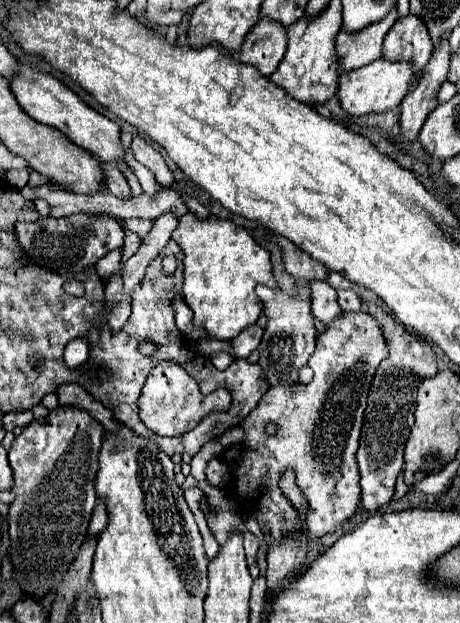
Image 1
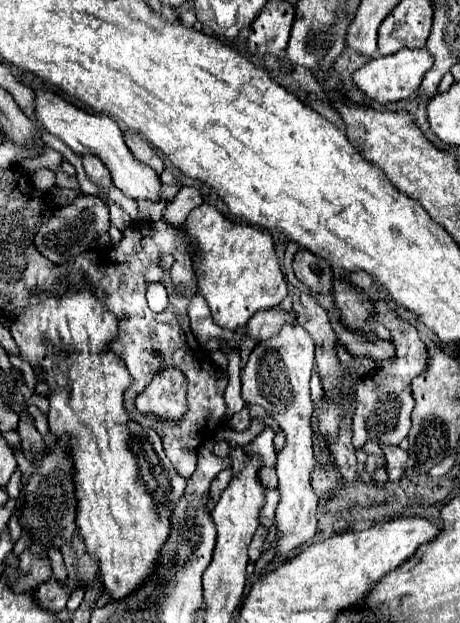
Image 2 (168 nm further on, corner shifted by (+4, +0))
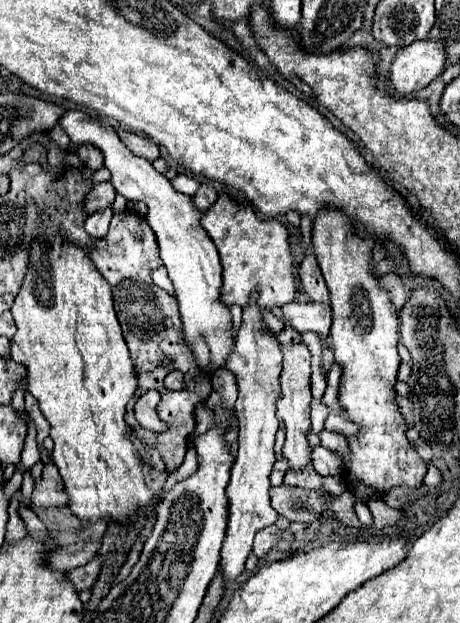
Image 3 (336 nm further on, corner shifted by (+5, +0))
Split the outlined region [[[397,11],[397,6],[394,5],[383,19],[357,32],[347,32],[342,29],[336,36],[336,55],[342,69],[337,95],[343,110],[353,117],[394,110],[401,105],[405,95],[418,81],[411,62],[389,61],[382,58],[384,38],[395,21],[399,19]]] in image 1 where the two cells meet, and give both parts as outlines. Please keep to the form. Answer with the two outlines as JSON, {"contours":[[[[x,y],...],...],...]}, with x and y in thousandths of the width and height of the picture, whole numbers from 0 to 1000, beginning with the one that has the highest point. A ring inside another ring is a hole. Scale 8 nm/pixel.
{"contours":[[[[857,8],[833,30],[776,51],[746,47],[737,51],[730,58],[730,88],[743,114],[772,112],[828,95],[835,61],[867,30],[863,18],[863,10]]],[[[828,91],[817,100],[796,103],[785,109],[743,114],[735,130],[733,152],[746,177],[767,188],[809,180],[830,181],[870,170],[880,152],[896,144],[907,130],[904,114],[893,100],[846,98]]]]}

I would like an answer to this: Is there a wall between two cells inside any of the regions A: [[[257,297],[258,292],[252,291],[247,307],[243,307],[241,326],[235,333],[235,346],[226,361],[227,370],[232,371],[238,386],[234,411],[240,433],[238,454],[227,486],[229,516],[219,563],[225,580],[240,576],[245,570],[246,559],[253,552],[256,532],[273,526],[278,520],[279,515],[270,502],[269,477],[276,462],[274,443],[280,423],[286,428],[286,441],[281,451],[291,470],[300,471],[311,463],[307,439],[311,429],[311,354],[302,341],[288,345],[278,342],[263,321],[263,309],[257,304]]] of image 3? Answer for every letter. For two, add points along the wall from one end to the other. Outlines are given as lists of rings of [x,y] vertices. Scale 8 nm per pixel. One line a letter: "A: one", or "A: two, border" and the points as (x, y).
A: two, border (281, 345), (282, 368), (278, 379), (280, 394), (276, 400), (276, 416), (280, 422)

